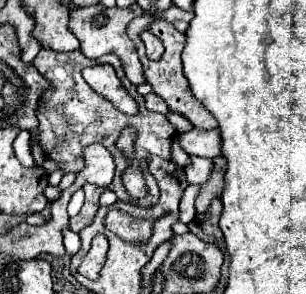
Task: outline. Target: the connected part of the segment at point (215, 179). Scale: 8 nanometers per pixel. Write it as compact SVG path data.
M222 155L214 157L214 167L212 167L212 175L208 177L206 183L200 185L200 193L194 201L194 207L196 207L196 213L206 213L206 207L210 205L210 201L214 197L220 197L222 193L222 173L226 171L226 163L222 161Z

